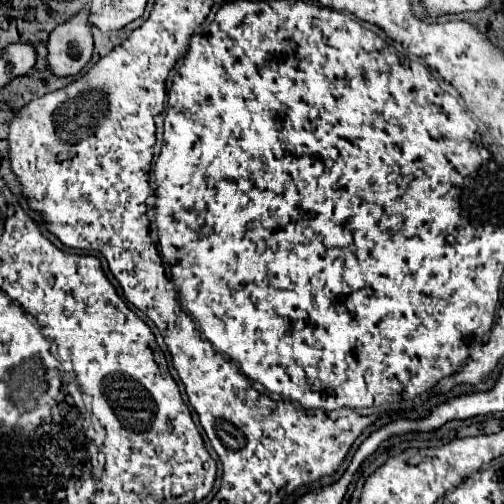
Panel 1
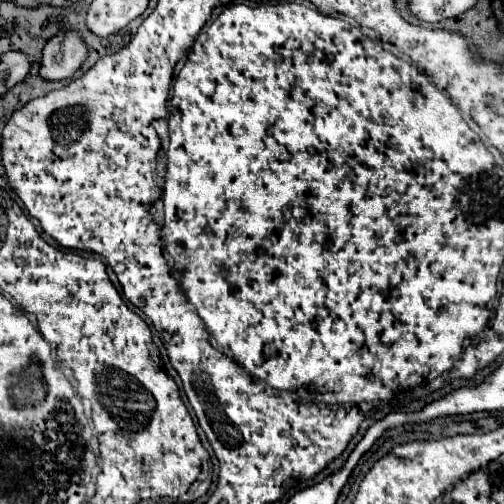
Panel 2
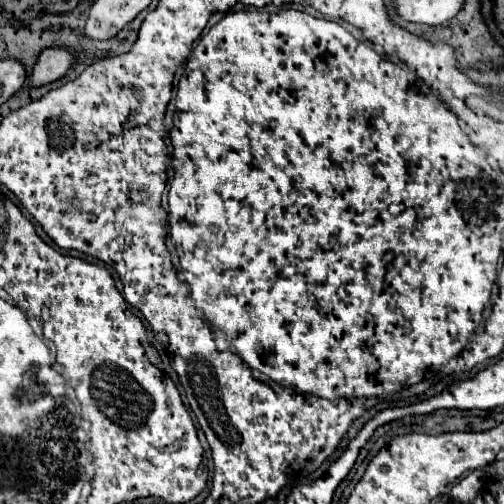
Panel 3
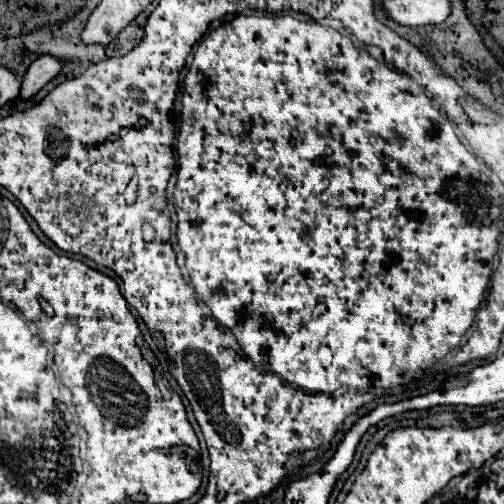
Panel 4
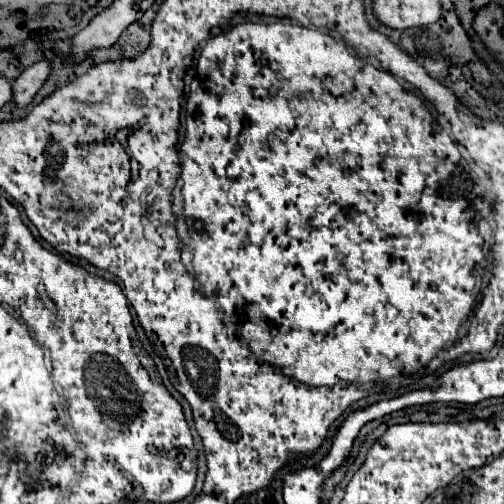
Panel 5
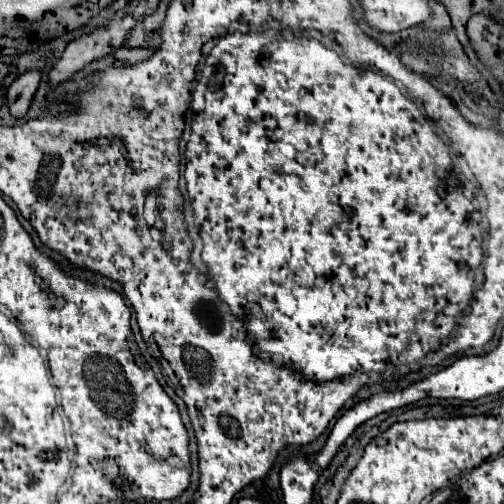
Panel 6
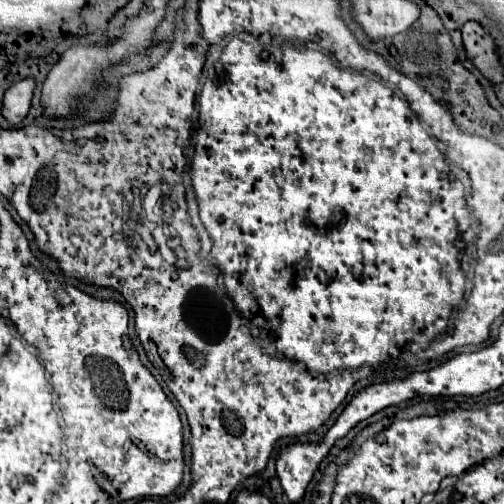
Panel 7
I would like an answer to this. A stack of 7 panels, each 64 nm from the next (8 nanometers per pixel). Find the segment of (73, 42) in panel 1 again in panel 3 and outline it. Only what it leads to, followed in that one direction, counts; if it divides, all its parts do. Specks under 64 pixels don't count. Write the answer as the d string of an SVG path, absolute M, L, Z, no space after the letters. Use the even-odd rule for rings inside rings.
M48 48L48 50L44 50L38 56L38 62L32 68L28 84L32 88L38 88L38 86L60 80L70 70L74 60L76 60L76 56L74 56L72 50L66 50L66 48Z

